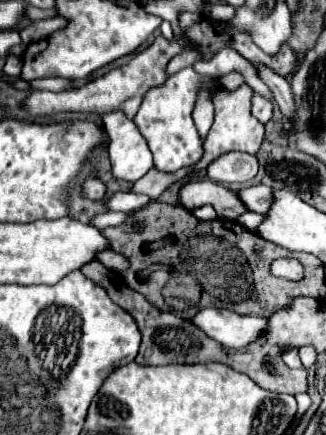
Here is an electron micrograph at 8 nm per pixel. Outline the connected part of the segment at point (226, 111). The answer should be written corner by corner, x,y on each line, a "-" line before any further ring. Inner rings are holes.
243,84
239,86
235,92
227,92
227,90
219,90
217,96
213,98
215,104
215,122
213,128
207,136
205,142
205,154
199,160
197,168
207,168
217,156
239,150
239,152
247,152
247,154
255,154
263,142
263,126
261,122
251,114
251,98
253,98
253,90

